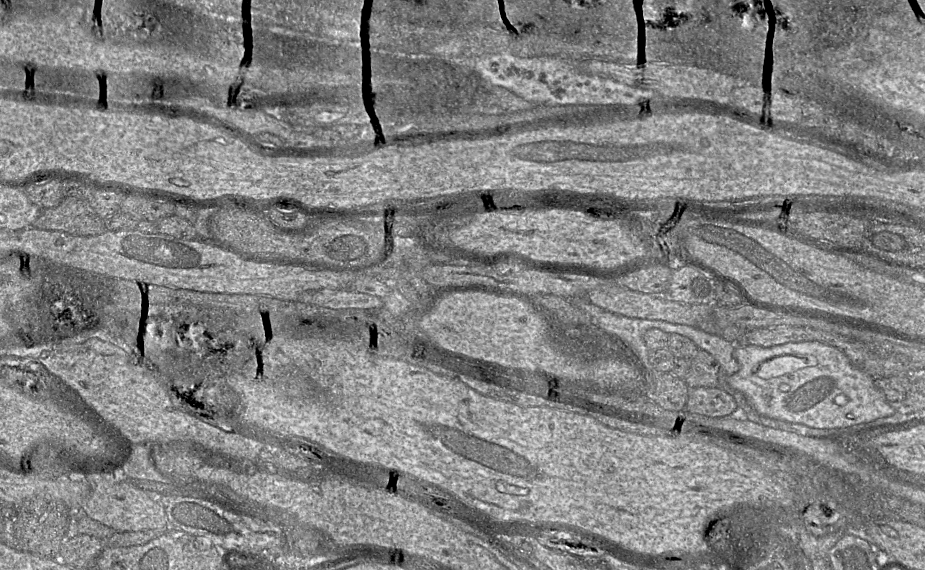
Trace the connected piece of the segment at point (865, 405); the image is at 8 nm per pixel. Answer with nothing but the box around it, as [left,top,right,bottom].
[728,341,895,429]

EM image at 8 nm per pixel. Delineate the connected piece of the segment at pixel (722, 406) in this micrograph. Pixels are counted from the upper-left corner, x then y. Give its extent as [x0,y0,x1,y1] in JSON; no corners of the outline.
[685,387,736,417]

